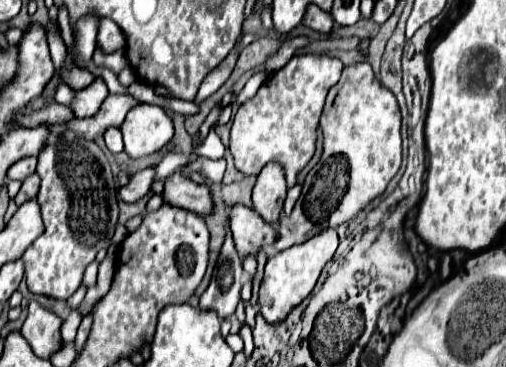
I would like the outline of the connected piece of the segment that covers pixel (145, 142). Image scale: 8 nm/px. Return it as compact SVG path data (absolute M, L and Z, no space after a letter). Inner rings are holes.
M152 104L134 106L126 114L120 130L124 136L124 152L130 158L154 154L164 148L174 136L172 120L160 106Z

